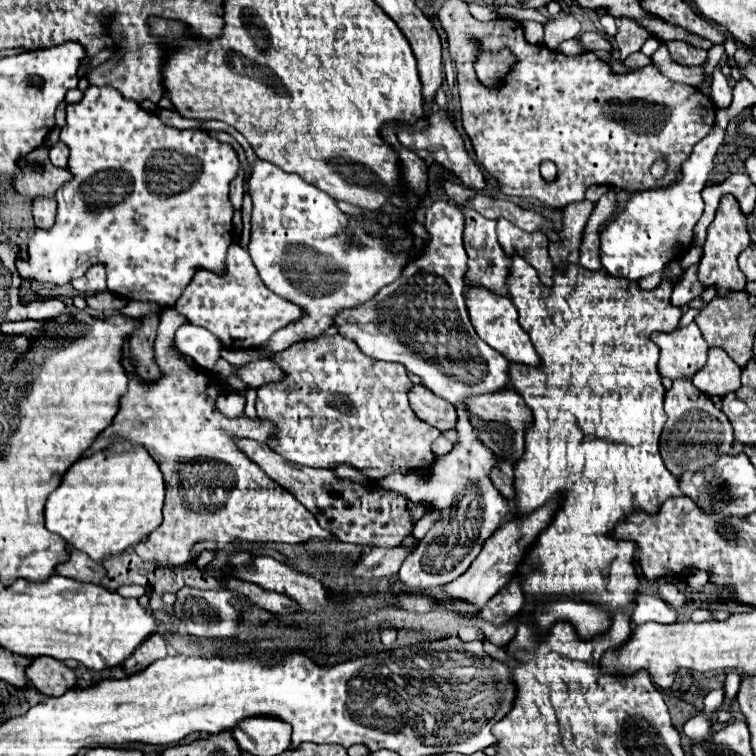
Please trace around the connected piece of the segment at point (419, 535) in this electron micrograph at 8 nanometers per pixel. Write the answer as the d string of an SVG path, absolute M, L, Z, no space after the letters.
M431 512L422 517L416 524L413 530L416 540L422 540L428 530L434 525L436 520L440 519L441 514L438 512Z

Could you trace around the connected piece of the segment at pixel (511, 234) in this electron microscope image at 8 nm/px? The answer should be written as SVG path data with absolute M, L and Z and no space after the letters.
M498 220L498 242L504 248L508 258L522 256L528 264L532 264L540 276L540 282L552 286L552 276L556 272L550 256L548 256L548 236L544 232L524 232L518 226L512 226L508 220Z

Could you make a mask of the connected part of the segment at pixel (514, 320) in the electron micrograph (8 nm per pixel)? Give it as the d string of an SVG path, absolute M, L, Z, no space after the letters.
M468 288L466 306L468 306L470 320L472 320L472 326L474 326L476 334L488 346L492 346L496 352L500 352L508 362L526 364L526 366L540 366L542 364L540 356L536 354L536 350L530 342L530 336L518 324L518 310L508 296L498 296L494 292L486 290L486 288Z

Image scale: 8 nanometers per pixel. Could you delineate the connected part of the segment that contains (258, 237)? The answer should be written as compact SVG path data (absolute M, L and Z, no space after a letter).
M258 160L254 166L250 196L254 202L250 258L262 282L304 312L296 322L272 334L260 348L262 358L272 358L296 342L318 338L342 310L366 304L380 288L400 278L402 270L426 244L422 238L412 236L410 250L392 252L390 246L396 238L374 236L360 226L348 228L348 216L336 206L334 198L266 160Z

